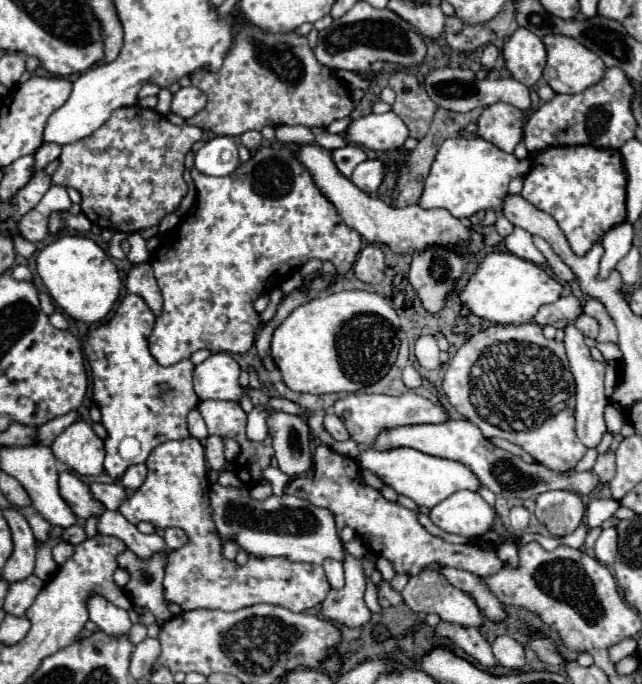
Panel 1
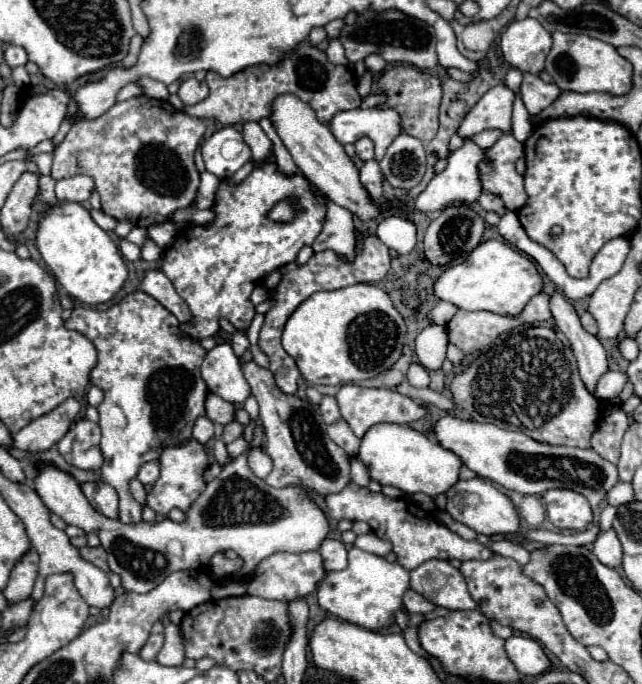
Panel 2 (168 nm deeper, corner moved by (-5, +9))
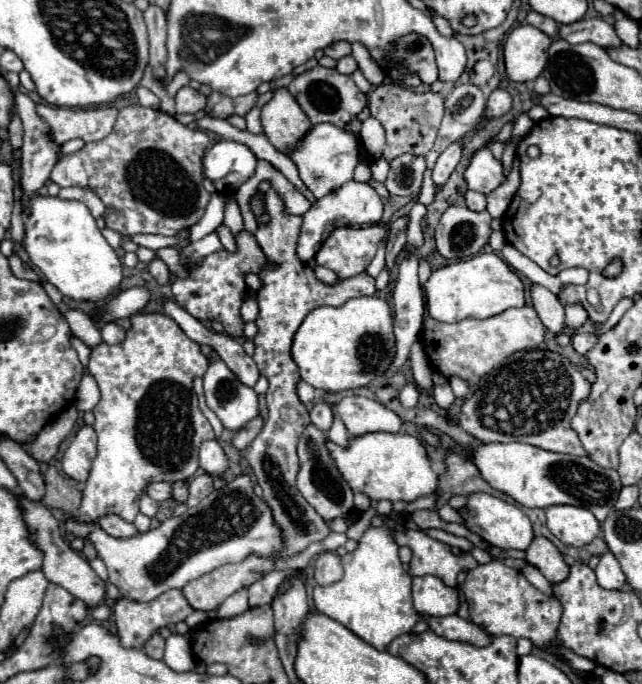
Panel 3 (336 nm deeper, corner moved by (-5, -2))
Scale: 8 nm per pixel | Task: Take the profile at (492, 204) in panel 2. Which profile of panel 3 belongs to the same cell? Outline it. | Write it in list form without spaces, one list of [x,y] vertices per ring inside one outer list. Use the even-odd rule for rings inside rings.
[[[466,191],[464,199],[466,199],[466,207],[472,211],[484,211],[486,209],[486,197],[478,191]]]

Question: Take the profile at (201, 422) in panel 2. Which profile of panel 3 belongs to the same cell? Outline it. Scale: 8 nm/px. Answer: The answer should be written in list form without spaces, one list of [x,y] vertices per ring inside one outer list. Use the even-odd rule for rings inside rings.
[[[208,441],[208,443],[202,443],[200,447],[200,467],[212,475],[212,477],[222,477],[228,469],[228,459],[222,451],[222,447],[218,445],[218,441]]]

